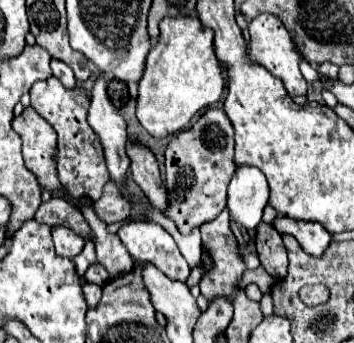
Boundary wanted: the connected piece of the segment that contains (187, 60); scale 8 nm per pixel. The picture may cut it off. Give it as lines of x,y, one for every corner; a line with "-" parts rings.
168,16
160,22
160,28
160,40
146,58
136,98
136,116
154,138
166,138
182,130
198,110
218,102
224,90
224,68
214,56
212,30
202,30
194,16

